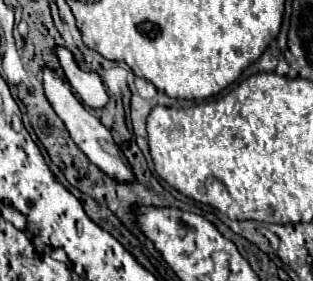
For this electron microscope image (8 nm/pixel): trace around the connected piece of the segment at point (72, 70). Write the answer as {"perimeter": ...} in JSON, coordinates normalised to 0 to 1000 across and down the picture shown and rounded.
{"perimeter":[[[176,164],[169,192],[182,199],[182,214],[208,256],[214,292],[252,335],[252,349],[278,356],[278,377],[291,377],[304,391],[329,384],[342,370],[348,342],[342,342],[342,320],[323,292],[323,270],[310,256],[284,256],[284,249],[252,242],[233,185],[201,164]]]}

